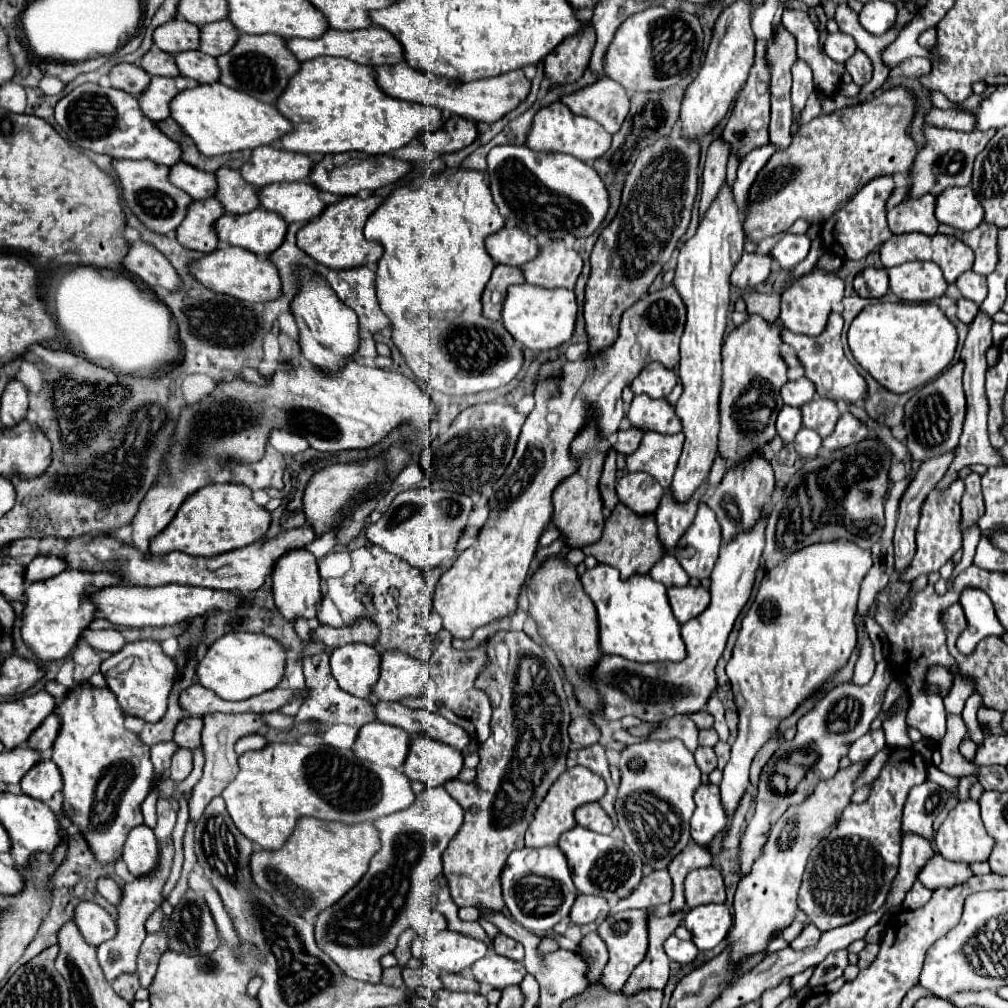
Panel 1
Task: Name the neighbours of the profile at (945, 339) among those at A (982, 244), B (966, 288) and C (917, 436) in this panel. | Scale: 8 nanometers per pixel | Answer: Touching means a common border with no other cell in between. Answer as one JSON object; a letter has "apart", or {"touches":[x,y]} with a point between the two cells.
{"A":"apart","B":"apart","C":{"touches":[934,379]}}

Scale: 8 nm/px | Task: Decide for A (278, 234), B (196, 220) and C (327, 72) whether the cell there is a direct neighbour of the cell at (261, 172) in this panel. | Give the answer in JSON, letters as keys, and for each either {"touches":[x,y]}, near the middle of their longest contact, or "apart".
{"A":"apart","B":"apart","C":{"touches":[296,151]}}

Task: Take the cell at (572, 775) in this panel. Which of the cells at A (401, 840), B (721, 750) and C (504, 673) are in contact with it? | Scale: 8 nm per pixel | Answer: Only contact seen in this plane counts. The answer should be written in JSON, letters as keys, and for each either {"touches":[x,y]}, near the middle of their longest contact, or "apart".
{"A":"apart","B":"apart","C":{"touches":[539,804]}}

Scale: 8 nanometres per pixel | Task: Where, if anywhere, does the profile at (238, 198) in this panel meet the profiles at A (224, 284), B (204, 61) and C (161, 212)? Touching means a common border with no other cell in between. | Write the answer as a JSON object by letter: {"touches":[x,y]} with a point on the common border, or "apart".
{"A":"apart","B":"apart","C":"apart"}

